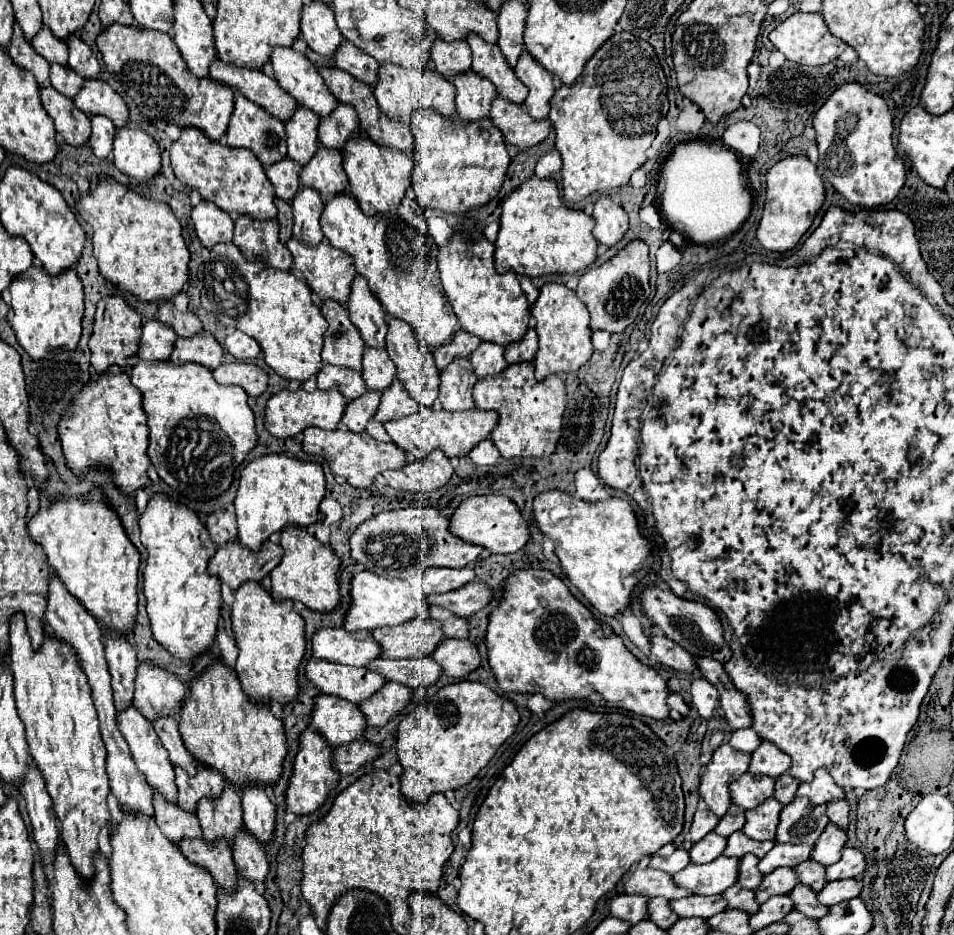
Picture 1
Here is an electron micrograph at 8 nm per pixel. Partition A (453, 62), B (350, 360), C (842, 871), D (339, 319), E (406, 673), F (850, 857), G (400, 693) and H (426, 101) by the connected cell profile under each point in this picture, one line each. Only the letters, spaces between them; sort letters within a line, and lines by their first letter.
A
B D
C F
E
G
H

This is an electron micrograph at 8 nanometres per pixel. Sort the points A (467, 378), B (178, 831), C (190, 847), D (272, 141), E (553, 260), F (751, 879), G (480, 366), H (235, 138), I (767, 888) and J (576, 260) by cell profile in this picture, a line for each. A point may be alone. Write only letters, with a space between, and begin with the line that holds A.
A
B
C
D H
E J
F
G
I

